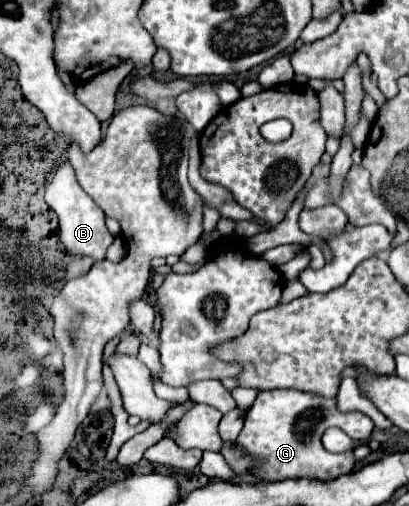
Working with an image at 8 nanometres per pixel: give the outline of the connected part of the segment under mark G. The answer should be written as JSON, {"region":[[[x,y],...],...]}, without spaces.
{"region":[[[294,389],[260,391],[254,405],[246,411],[244,429],[238,435],[238,445],[246,455],[254,459],[252,475],[262,481],[284,479],[320,479],[332,481],[338,475],[350,473],[354,467],[352,451],[328,453],[322,447],[322,435],[326,429],[338,427],[356,441],[366,441],[374,429],[374,423],[364,413],[340,413],[334,399],[324,399],[314,393],[302,393]]]}

